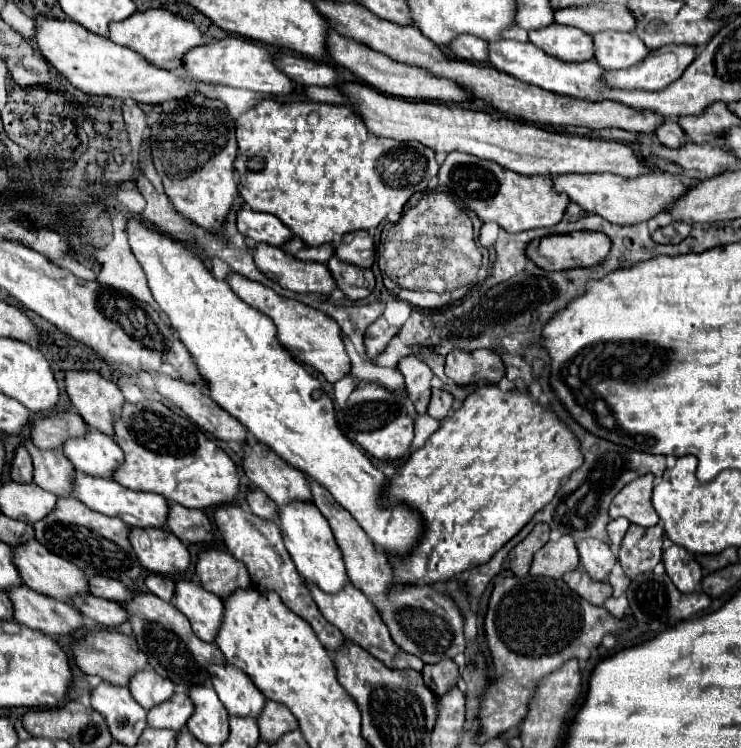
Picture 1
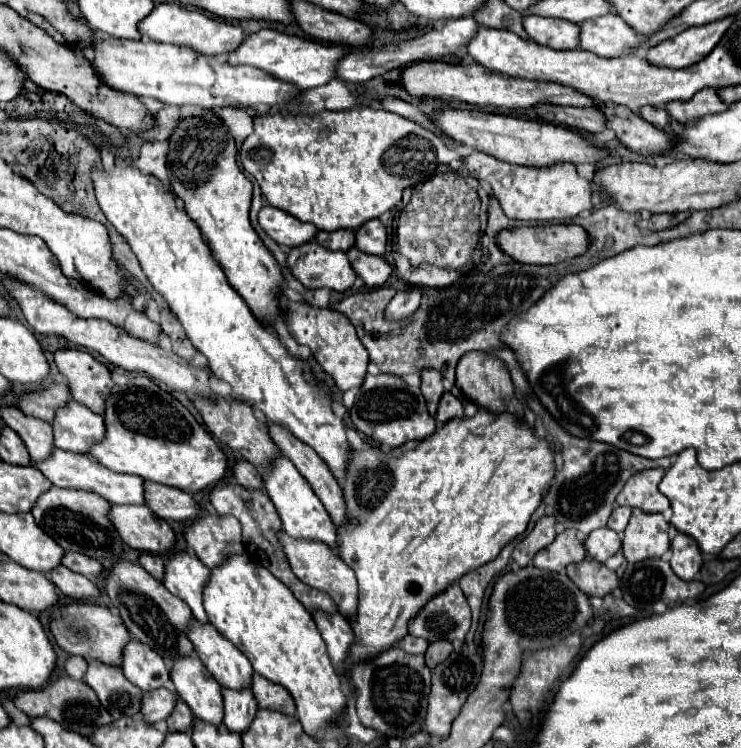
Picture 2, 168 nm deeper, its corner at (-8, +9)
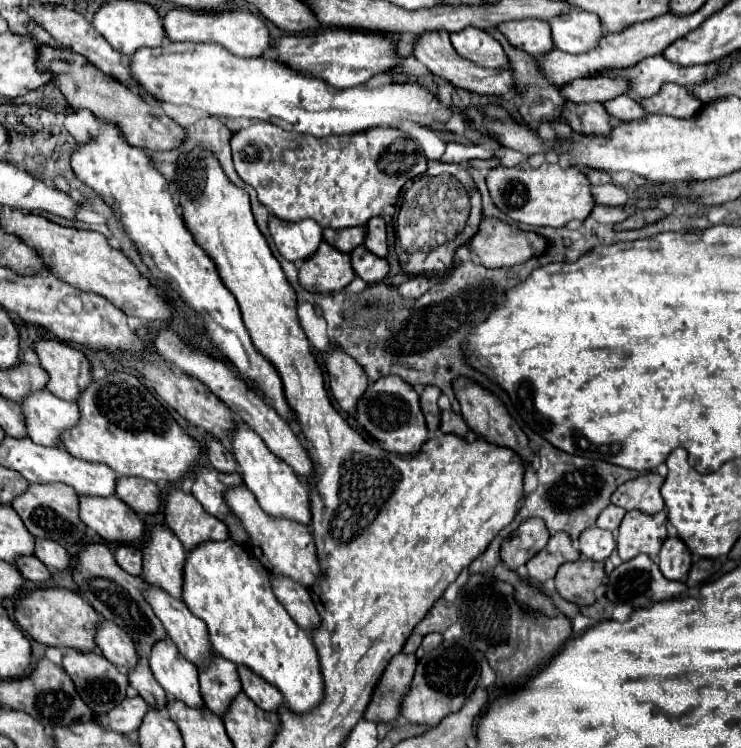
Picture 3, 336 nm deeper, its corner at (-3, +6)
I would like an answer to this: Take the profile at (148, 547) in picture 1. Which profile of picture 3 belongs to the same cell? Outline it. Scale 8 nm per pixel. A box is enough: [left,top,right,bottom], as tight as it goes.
[80,495,144,543]

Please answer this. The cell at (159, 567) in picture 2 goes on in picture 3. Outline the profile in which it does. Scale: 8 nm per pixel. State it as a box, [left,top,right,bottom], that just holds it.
[114,545,142,575]

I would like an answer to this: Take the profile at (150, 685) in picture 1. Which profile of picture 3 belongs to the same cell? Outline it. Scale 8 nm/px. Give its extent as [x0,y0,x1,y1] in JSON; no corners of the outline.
[94,619,138,667]

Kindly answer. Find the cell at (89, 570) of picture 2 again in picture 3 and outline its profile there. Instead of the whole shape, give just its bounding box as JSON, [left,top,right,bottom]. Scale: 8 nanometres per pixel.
[36,539,70,571]

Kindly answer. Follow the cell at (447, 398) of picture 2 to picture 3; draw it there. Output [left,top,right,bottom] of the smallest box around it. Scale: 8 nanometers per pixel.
[440,411,468,439]

